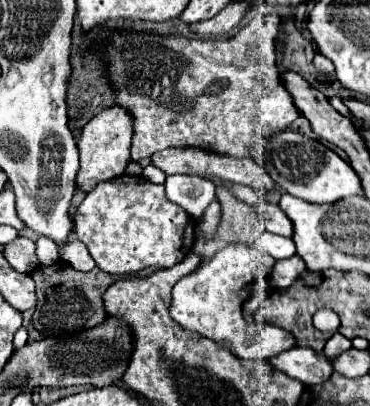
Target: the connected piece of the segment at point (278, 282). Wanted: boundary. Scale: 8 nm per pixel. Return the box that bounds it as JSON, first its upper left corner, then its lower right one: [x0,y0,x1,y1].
[271,257,305,289]

